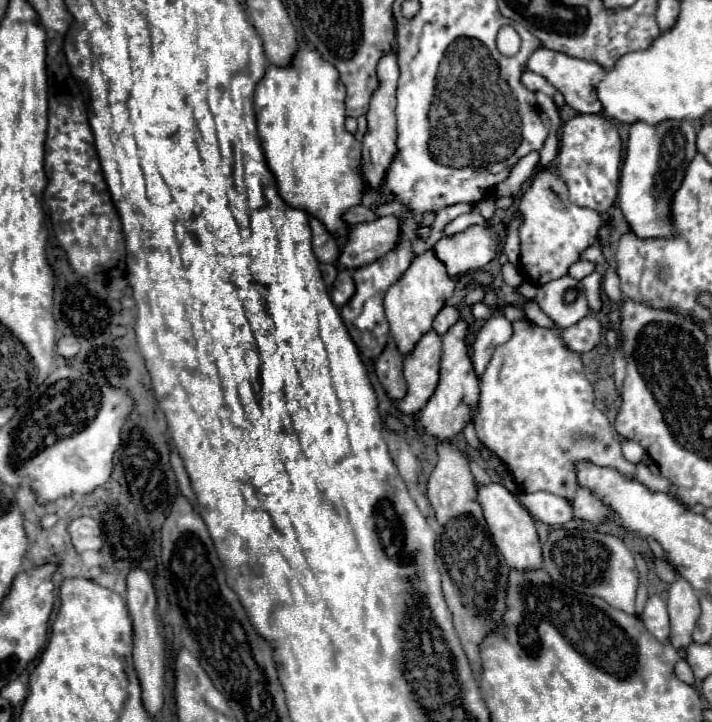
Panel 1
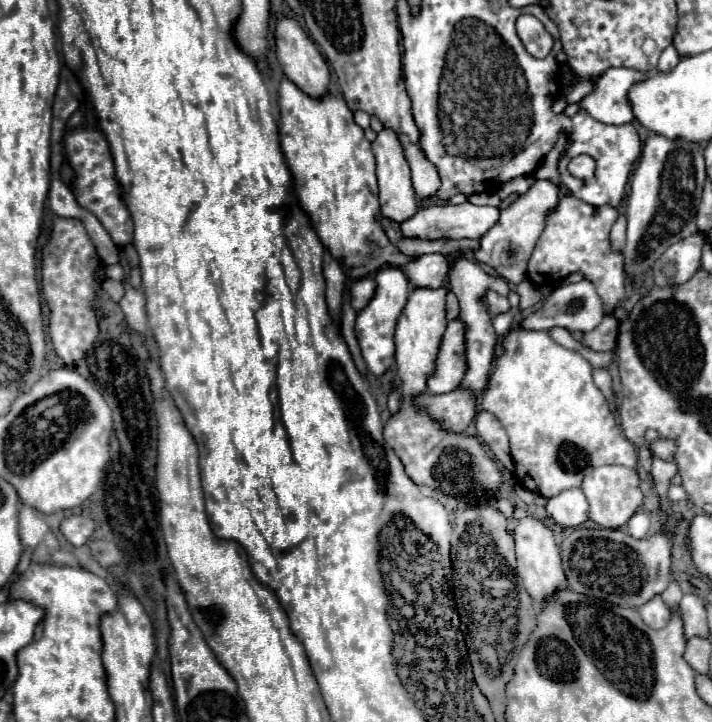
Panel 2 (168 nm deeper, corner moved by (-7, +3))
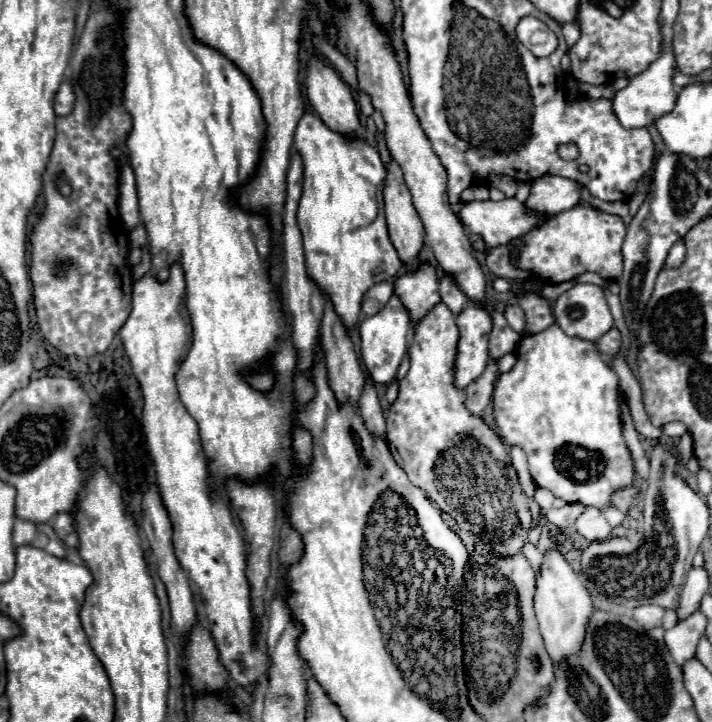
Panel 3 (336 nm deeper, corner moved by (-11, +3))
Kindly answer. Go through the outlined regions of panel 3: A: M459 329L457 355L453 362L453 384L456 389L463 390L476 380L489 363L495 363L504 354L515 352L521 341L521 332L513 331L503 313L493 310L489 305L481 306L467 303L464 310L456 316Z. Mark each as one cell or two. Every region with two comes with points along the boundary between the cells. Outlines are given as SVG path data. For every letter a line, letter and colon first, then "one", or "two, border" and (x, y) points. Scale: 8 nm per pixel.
A: two, border (492, 309), (490, 311), (491, 328), (487, 338), (489, 362)

